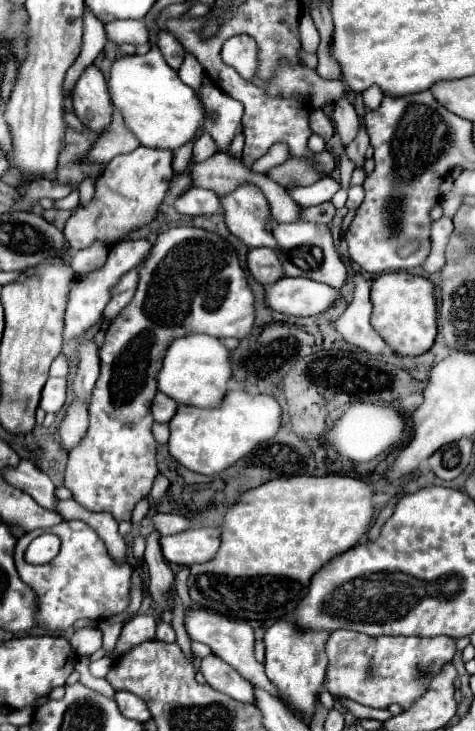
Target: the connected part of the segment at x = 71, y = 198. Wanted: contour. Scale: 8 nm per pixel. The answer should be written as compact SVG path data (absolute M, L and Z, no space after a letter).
M73 190L67 197L55 201L57 209L75 211L78 207L78 190Z

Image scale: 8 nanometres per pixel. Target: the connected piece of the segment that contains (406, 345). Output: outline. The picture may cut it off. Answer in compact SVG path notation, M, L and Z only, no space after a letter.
M388 272L374 280L372 284L372 326L384 338L384 342L402 356L420 356L428 352L438 334L436 322L436 286L424 276L414 276L408 272Z

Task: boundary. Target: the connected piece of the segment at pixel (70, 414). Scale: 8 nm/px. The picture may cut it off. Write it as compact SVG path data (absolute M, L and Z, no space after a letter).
M74 400L62 420L62 426L60 426L62 448L70 452L80 442L86 428L88 428L88 404Z

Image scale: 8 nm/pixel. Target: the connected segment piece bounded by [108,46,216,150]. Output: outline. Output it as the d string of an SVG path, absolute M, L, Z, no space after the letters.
M158 46L152 47L150 52L144 54L144 56L134 54L134 56L116 60L114 66L112 66L112 70L110 70L108 88L110 88L110 96L112 96L114 108L120 108L120 110L122 110L122 116L124 116L126 126L136 134L136 138L142 142L142 146L148 146L148 148L178 150L180 146L192 142L200 130L204 130L204 120L206 120L206 118L216 120L216 114L208 112L208 110L204 108L204 104L200 102L200 98L196 96L196 92L194 92L190 86L186 86L186 84L178 78L178 72L172 70L172 68L164 62L164 56L160 54Z

